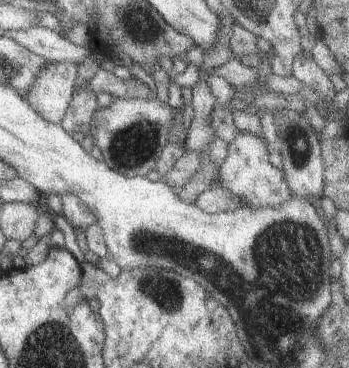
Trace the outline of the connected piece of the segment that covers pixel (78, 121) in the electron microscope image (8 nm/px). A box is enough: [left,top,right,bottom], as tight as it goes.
[58,82,98,142]

